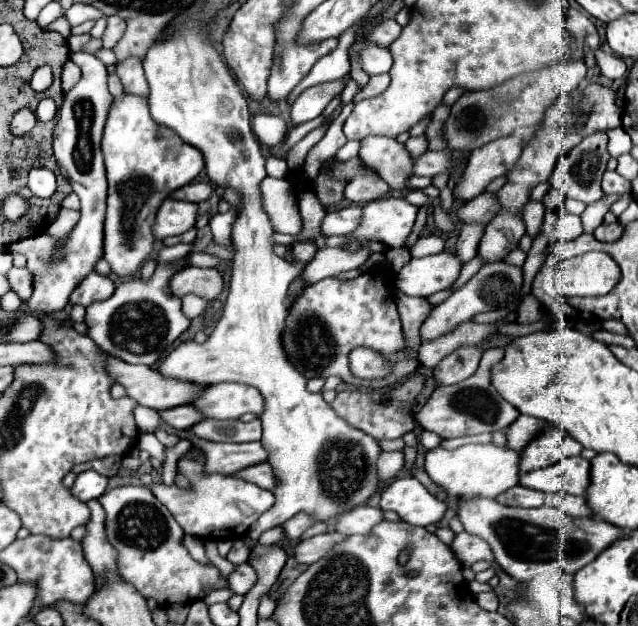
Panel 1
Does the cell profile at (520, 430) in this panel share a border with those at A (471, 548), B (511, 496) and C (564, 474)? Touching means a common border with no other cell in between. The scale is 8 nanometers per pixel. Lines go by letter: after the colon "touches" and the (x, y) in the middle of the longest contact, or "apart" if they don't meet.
A: apart
B: apart
C: apart

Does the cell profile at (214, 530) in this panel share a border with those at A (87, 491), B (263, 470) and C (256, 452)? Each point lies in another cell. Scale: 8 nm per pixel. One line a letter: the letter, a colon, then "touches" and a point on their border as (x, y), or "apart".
A: apart
B: touches (253, 483)
C: touches (212, 472)

